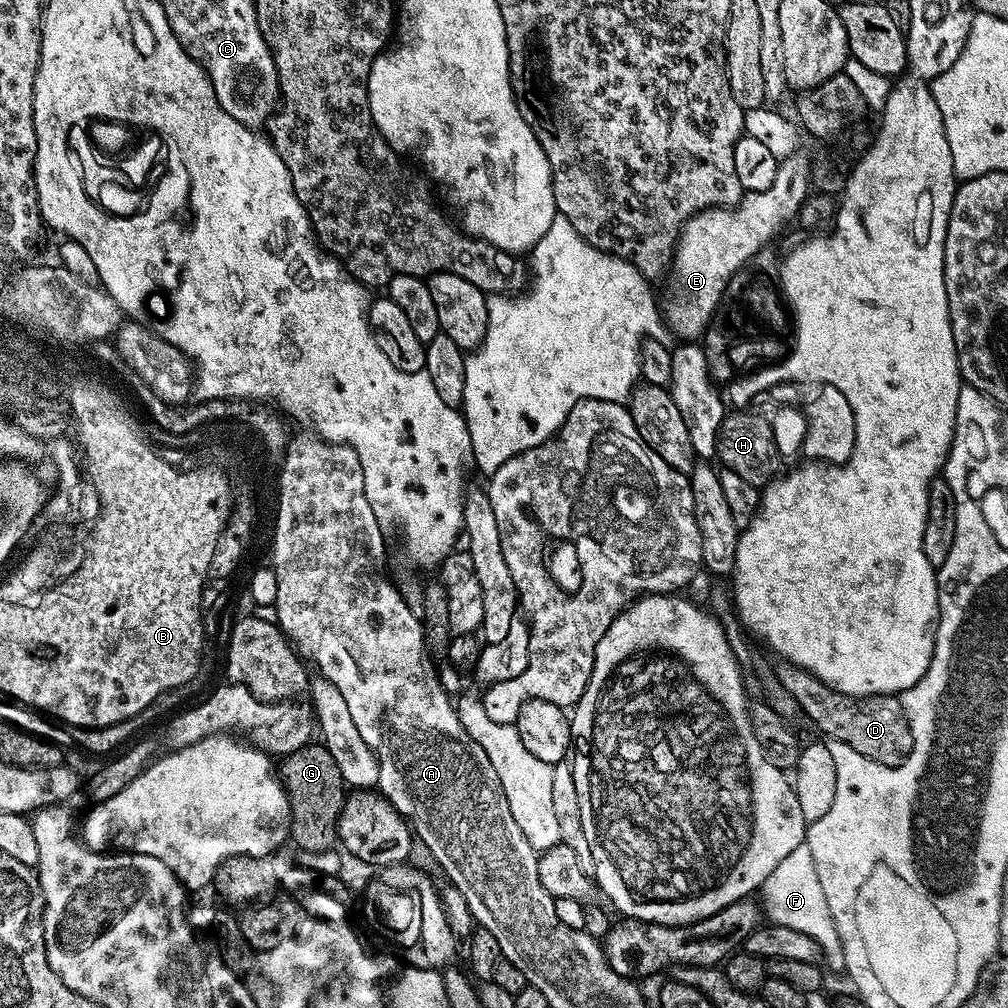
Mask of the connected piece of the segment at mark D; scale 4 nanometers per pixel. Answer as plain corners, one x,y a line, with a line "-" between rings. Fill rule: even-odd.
780,662
775,665
777,680
786,688
786,694
793,696
799,711
808,715
808,720
820,732
825,732
828,740
846,742
849,753
857,757
873,760
894,768
902,764
912,754
912,731
908,725
908,715
900,705
899,695
851,696
834,690
814,674
797,664

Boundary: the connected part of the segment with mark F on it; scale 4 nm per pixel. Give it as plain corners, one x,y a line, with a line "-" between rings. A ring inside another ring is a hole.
806,842
792,848
790,854
771,871
766,882
761,884
761,894
760,904
769,923
785,925
814,937
825,953
826,966
832,970
845,969
845,952
842,950
841,938
834,926
826,894
823,893
822,884
818,879
813,854

